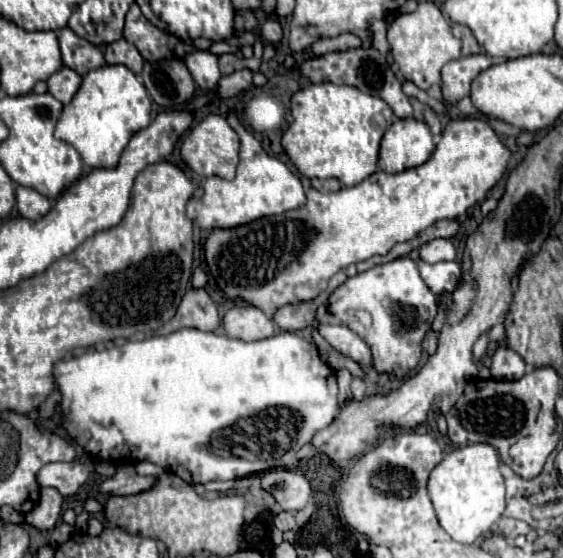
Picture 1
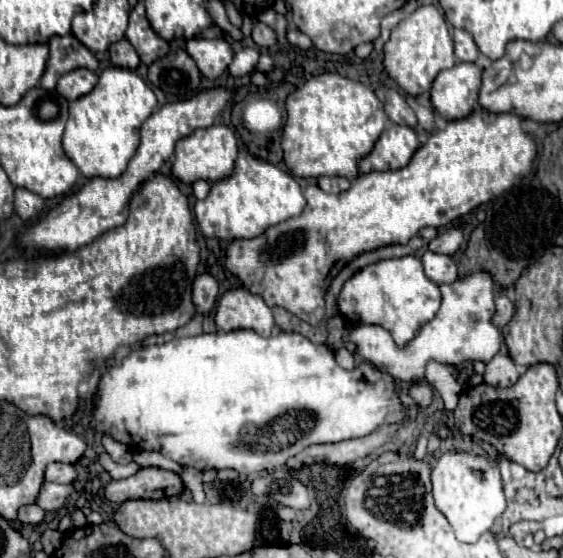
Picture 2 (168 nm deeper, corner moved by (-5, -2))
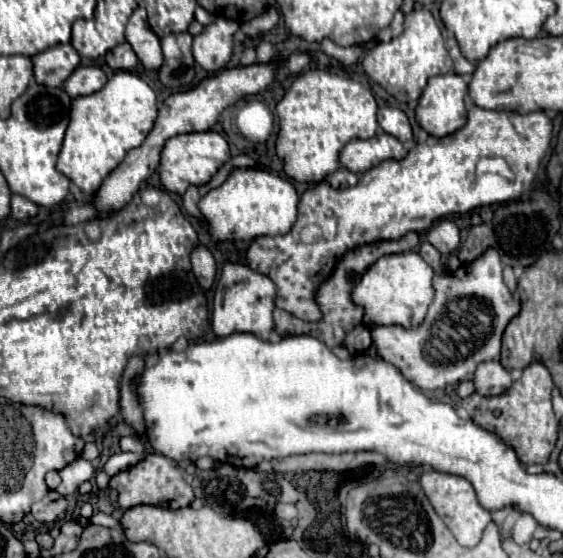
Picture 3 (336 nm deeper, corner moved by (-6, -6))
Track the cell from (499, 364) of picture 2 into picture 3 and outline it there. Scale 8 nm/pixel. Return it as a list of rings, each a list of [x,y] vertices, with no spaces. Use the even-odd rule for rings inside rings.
[[[496,360],[482,362],[476,368],[476,392],[490,396],[490,394],[502,394],[512,384],[510,372]]]

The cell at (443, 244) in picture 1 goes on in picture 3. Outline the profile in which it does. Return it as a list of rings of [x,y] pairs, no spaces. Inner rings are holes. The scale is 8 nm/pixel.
[[[440,220],[428,234],[426,234],[428,242],[442,254],[442,256],[448,256],[452,254],[458,244],[460,244],[460,230],[454,222],[450,220]]]

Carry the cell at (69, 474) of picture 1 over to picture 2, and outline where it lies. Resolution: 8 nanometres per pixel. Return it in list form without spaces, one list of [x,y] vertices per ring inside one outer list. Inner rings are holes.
[[[49,464],[45,470],[45,480],[49,482],[61,482],[61,484],[73,484],[75,482],[75,466],[71,464]]]

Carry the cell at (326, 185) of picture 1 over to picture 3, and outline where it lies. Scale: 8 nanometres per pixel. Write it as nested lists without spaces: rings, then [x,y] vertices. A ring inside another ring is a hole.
[[[340,168],[340,170],[336,170],[334,174],[326,176],[326,182],[328,182],[332,188],[336,188],[336,190],[344,190],[344,188],[354,186],[354,184],[358,182],[358,176],[352,174],[352,172],[346,170],[346,168]]]

